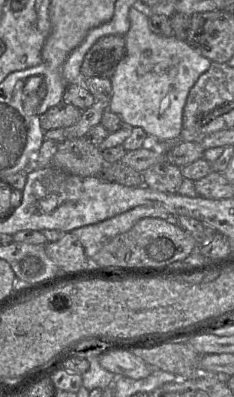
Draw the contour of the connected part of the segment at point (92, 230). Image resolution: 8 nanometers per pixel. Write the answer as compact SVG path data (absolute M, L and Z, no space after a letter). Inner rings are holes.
M136 206L98 223L73 229L69 233L80 240L86 256L91 259L106 242L127 232L142 218L161 218L171 224L177 224L177 217L179 216L181 215L173 215L165 209Z

